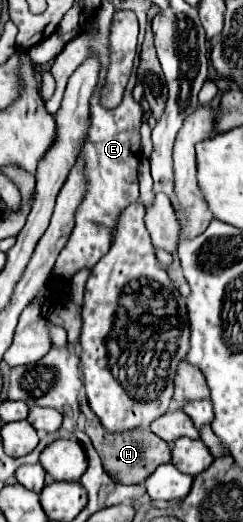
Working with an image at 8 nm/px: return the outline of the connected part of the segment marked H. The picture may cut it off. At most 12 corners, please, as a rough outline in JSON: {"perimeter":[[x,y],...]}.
{"perimeter":[[86,402],[102,466],[120,484],[140,484],[172,458],[170,444],[134,428],[110,434]]}

